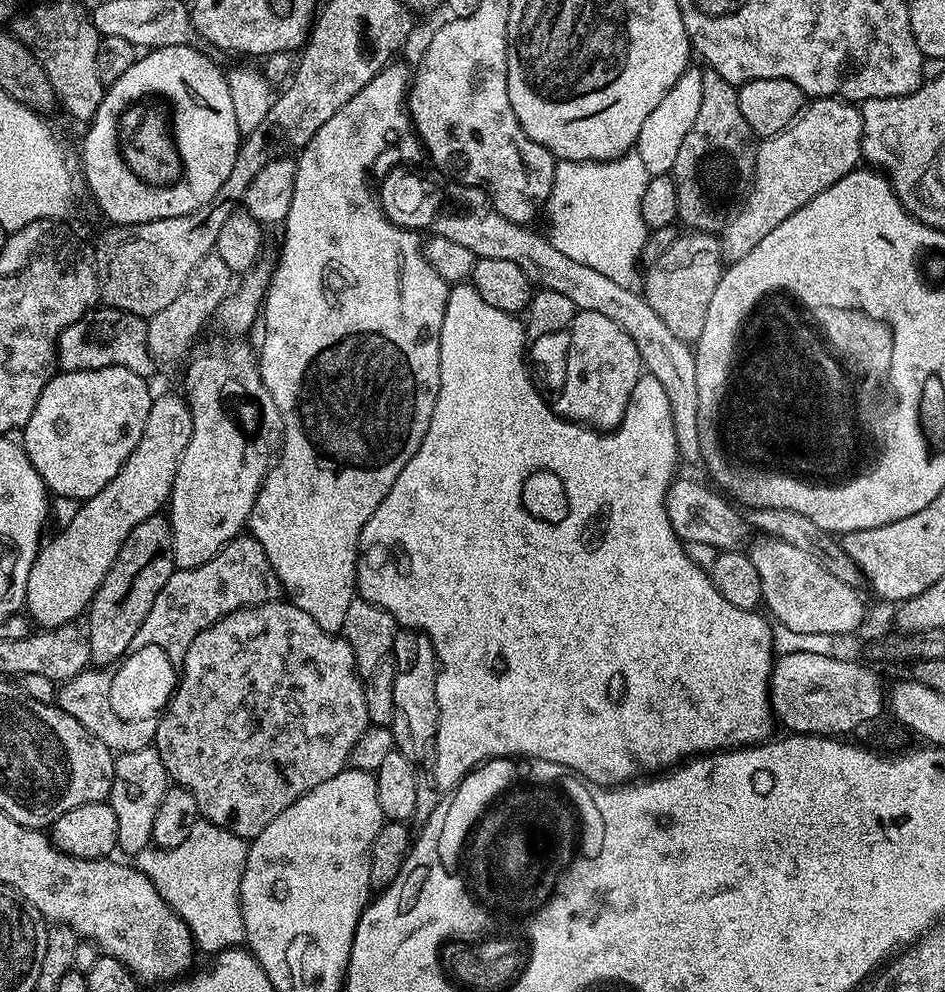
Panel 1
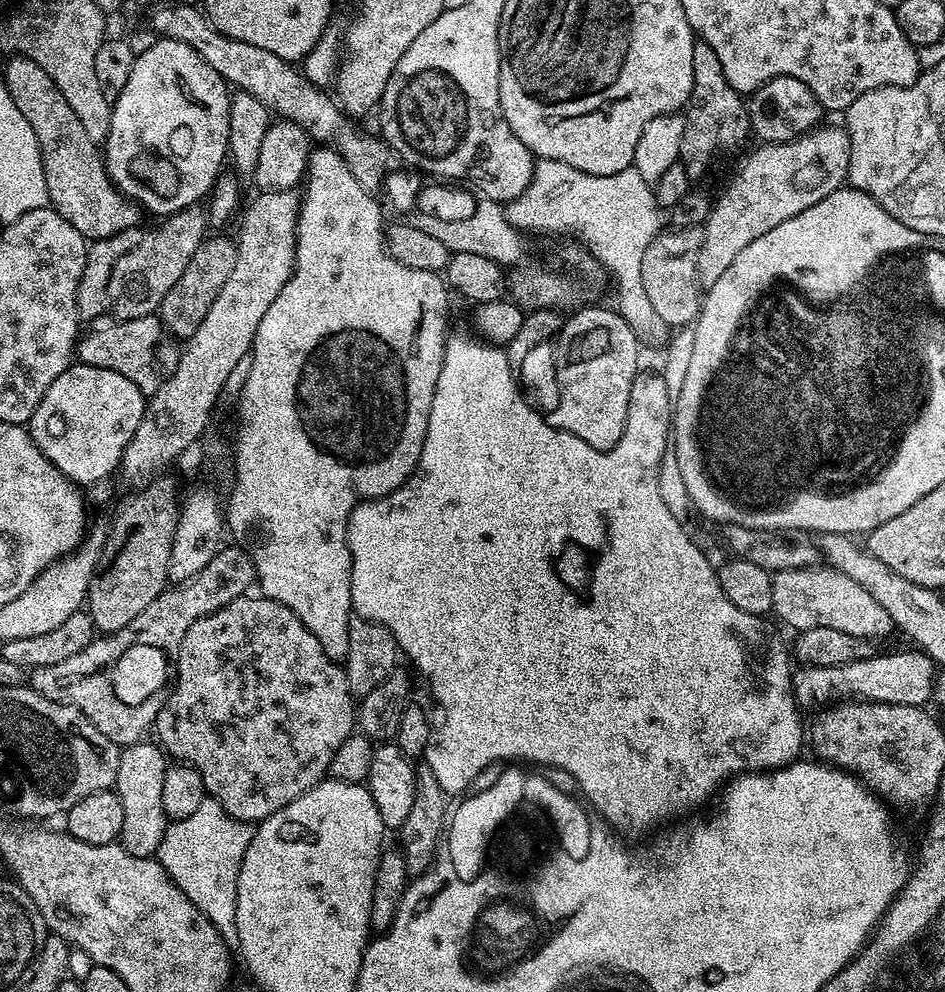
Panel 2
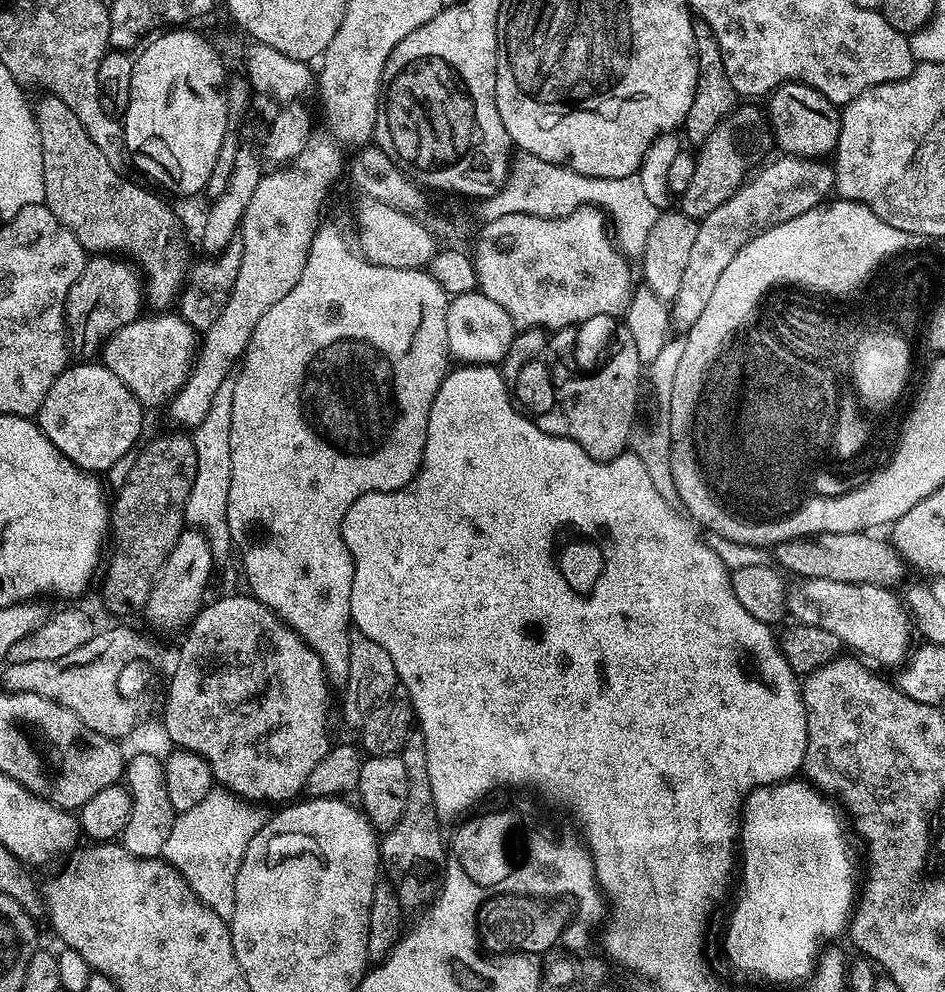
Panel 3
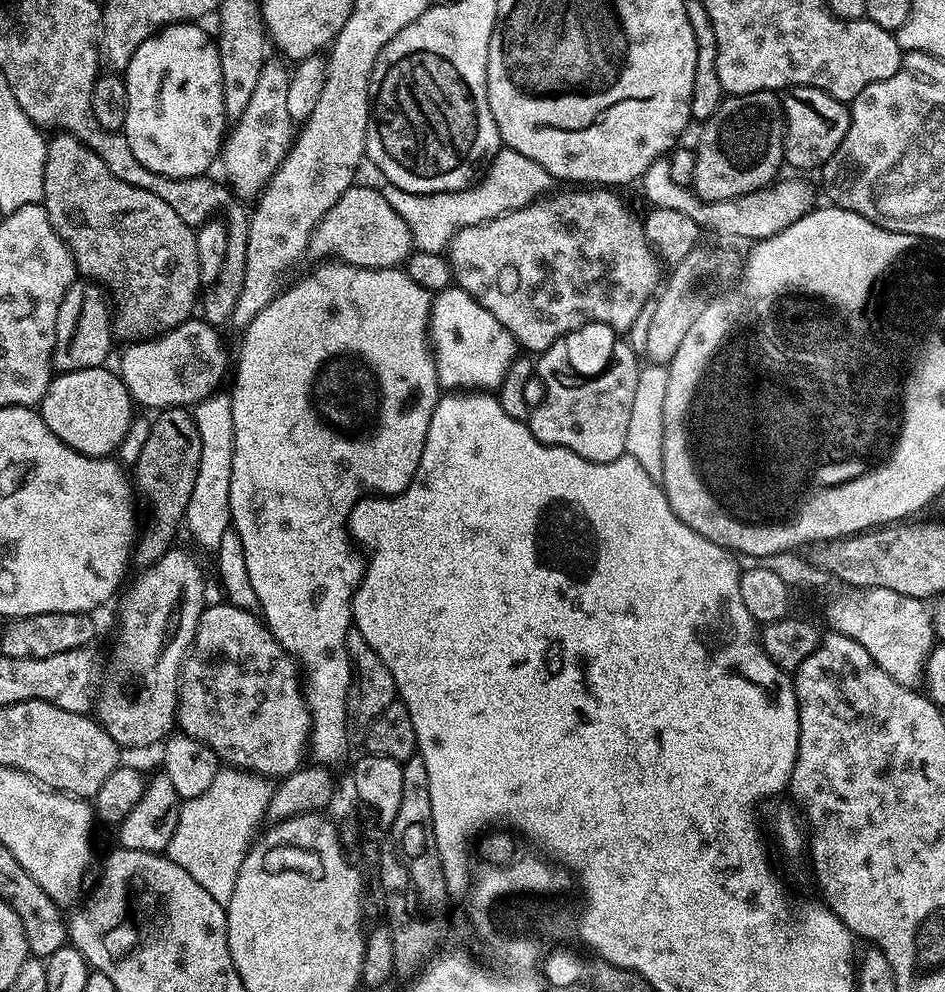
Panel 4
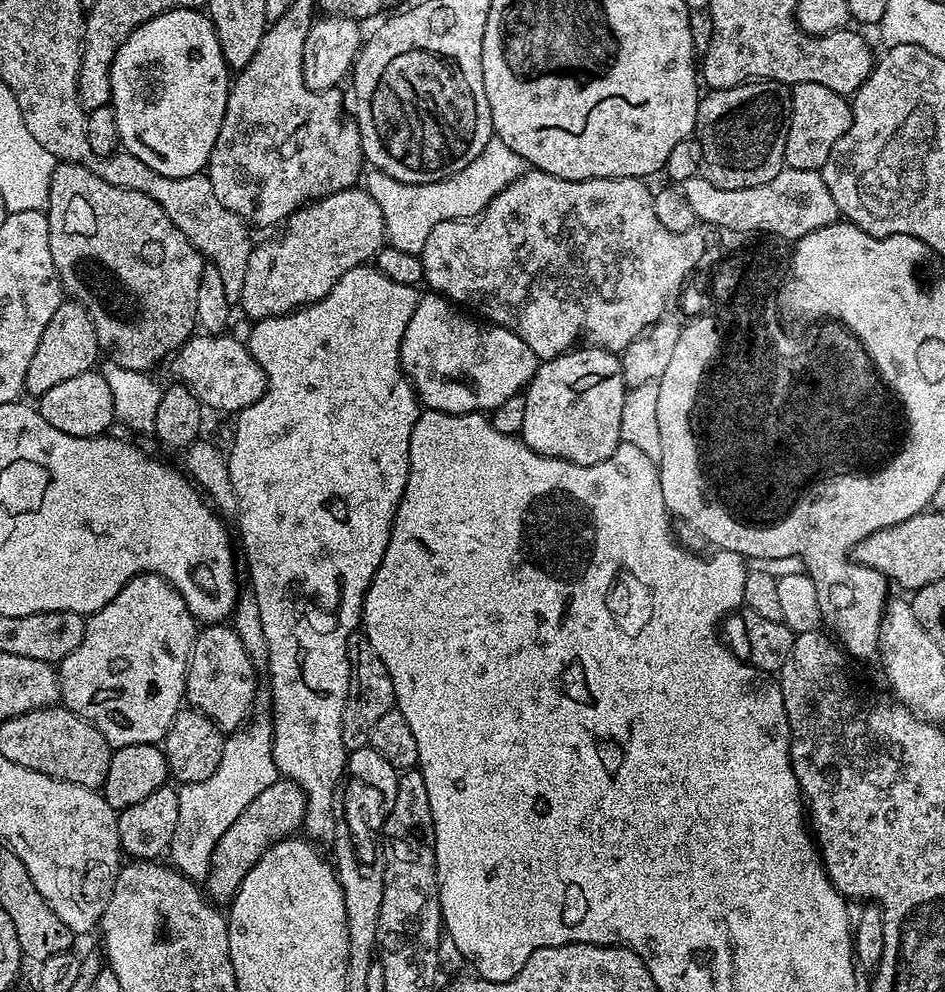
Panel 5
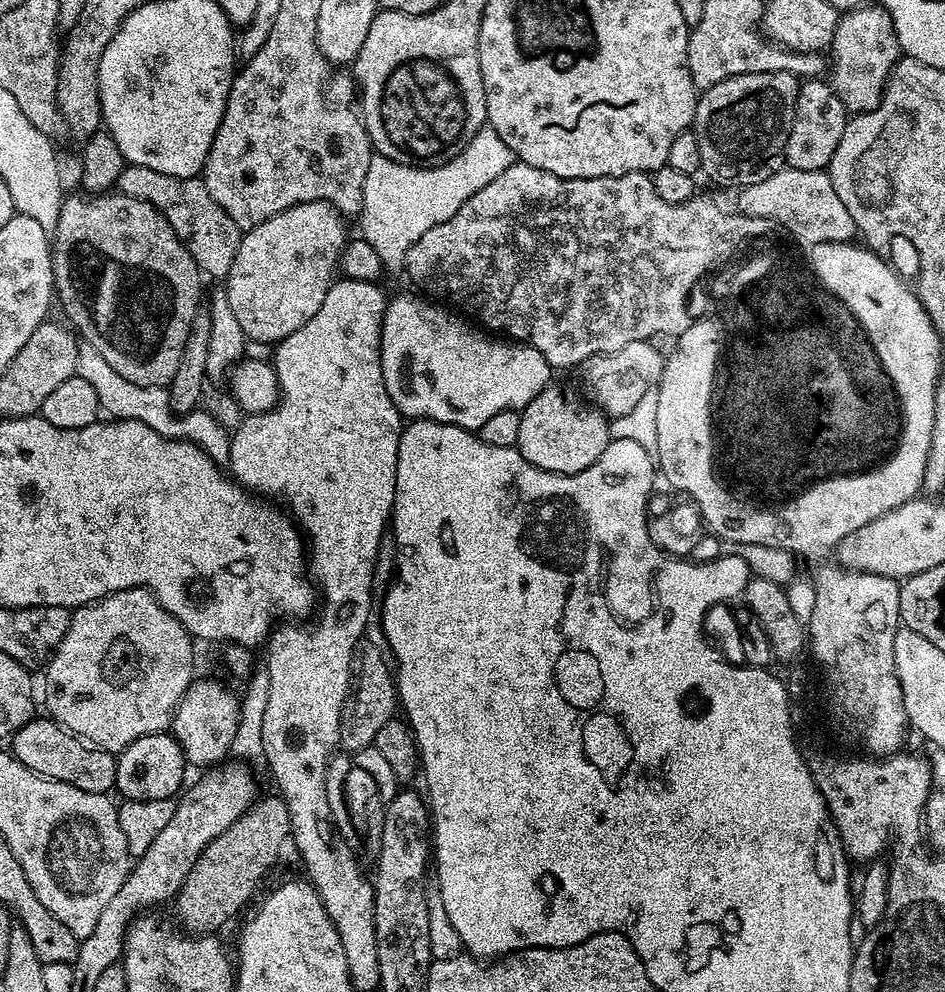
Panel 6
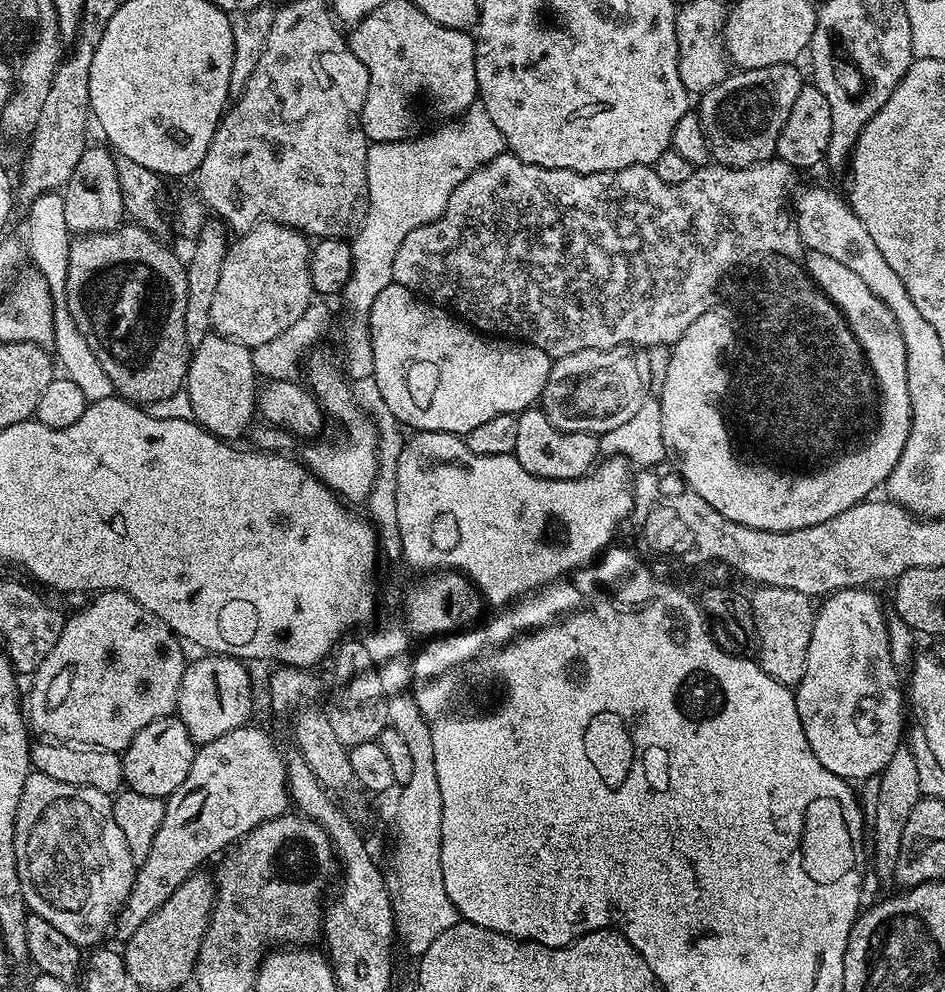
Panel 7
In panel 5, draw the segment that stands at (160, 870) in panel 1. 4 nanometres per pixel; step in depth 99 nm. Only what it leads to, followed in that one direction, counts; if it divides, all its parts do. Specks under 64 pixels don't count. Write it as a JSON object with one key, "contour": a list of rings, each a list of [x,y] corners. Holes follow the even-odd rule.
{"contour":[[[267,687],[256,690],[256,702],[252,705],[252,714],[236,729],[225,735],[222,746],[222,762],[218,770],[206,778],[206,782],[180,784],[178,788],[178,826],[170,849],[171,867],[181,872],[187,880],[204,882],[212,869],[214,846],[218,838],[234,826],[234,821],[266,786],[278,779],[274,754],[272,753],[272,693]]]}

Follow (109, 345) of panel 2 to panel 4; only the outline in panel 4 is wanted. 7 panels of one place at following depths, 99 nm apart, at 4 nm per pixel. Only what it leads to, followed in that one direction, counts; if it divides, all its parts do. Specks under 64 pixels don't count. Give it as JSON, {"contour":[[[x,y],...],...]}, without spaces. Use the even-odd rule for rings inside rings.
{"contour":[[[190,318],[164,336],[127,345],[118,370],[133,401],[151,410],[188,408],[216,394],[230,370],[230,356],[228,360],[228,352],[217,332],[208,321]]]}

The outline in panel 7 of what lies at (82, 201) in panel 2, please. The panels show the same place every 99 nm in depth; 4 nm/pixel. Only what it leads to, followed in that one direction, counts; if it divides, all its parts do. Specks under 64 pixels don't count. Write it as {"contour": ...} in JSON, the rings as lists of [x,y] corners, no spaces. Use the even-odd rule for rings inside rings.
{"contour":[[[125,222],[119,228],[115,228],[113,232],[95,232],[89,236],[76,236],[70,245],[70,266],[66,270],[66,306],[70,310],[70,318],[74,318],[74,322],[78,326],[78,330],[82,330],[82,338],[86,338],[86,342],[90,346],[90,350],[94,350],[94,358],[98,358],[98,362],[102,362],[102,370],[106,370],[106,378],[110,378],[115,395],[137,405],[147,406],[154,402],[162,402],[162,398],[170,398],[175,392],[181,391],[185,387],[187,378],[188,361],[190,357],[190,349],[186,342],[186,264],[183,259],[179,260],[166,245],[160,241],[161,237],[155,232],[150,232],[135,222]]]}

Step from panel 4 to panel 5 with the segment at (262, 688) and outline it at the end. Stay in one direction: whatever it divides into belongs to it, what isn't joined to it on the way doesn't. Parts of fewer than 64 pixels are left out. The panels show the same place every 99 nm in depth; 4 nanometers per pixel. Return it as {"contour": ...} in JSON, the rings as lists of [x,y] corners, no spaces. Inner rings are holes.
{"contour":[[[227,623],[210,624],[196,633],[196,641],[188,659],[184,694],[187,703],[208,716],[225,733],[231,734],[252,714],[256,702],[258,673],[242,646],[235,628]]]}

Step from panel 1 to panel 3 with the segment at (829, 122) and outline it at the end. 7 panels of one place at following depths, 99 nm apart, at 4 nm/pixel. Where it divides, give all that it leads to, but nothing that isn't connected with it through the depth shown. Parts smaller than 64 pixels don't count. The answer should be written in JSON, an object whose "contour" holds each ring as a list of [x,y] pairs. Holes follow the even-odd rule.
{"contour":[[[787,154],[779,158],[781,160],[765,163],[755,175],[744,181],[733,196],[722,202],[718,210],[706,214],[697,223],[690,259],[686,261],[678,292],[670,302],[670,324],[675,331],[676,328],[680,331],[677,333],[687,333],[688,328],[698,322],[698,314],[702,314],[715,284],[722,278],[722,270],[730,266],[730,258],[734,258],[740,247],[755,233],[773,218],[782,221],[801,216],[806,214],[806,210],[816,208],[829,199],[834,188],[831,163]]]}

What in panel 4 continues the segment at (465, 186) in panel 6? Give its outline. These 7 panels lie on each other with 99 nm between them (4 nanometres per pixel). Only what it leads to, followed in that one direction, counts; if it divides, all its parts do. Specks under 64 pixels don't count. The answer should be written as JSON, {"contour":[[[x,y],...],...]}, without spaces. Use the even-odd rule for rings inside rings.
{"contour":[[[507,146],[501,147],[487,168],[488,173],[485,176],[483,173],[471,186],[457,192],[410,194],[406,190],[398,190],[398,186],[393,184],[383,185],[386,202],[390,202],[390,206],[398,210],[402,222],[406,222],[415,251],[443,253],[447,249],[448,241],[459,228],[485,224],[494,218],[505,216],[507,212],[525,208],[547,193],[551,189],[548,187],[554,184],[553,176],[542,166],[538,166],[538,162]]]}

